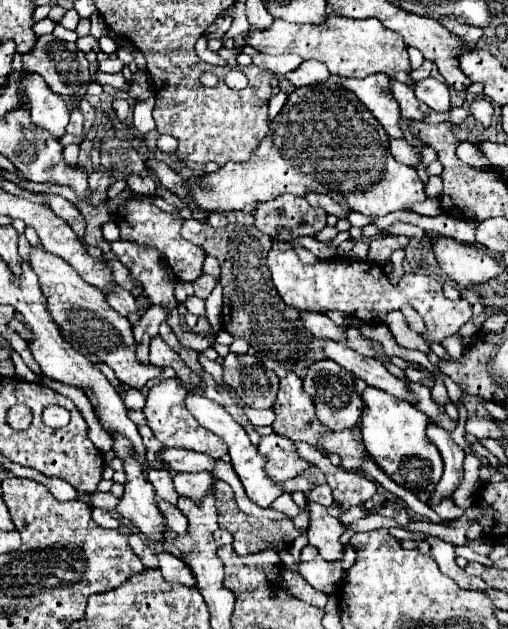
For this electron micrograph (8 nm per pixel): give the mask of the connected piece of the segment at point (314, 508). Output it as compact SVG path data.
M308 503L308 511L310 511L310 527L308 527L310 545L314 545L320 551L320 557L324 561L342 559L344 545L340 543L340 535L344 533L344 525L336 517L332 517L322 505Z

